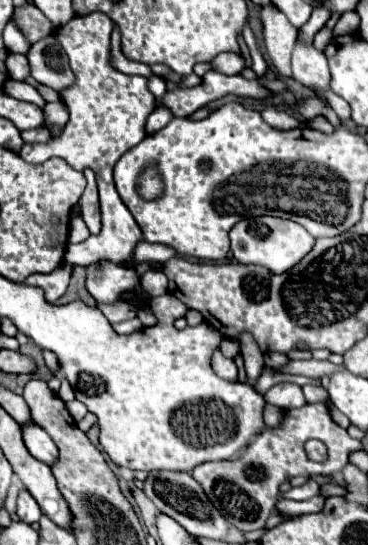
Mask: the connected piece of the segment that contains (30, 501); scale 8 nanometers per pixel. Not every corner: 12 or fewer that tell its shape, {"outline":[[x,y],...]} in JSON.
{"outline":[[20,490],[16,514],[22,522],[34,524],[42,512],[28,490]]}

